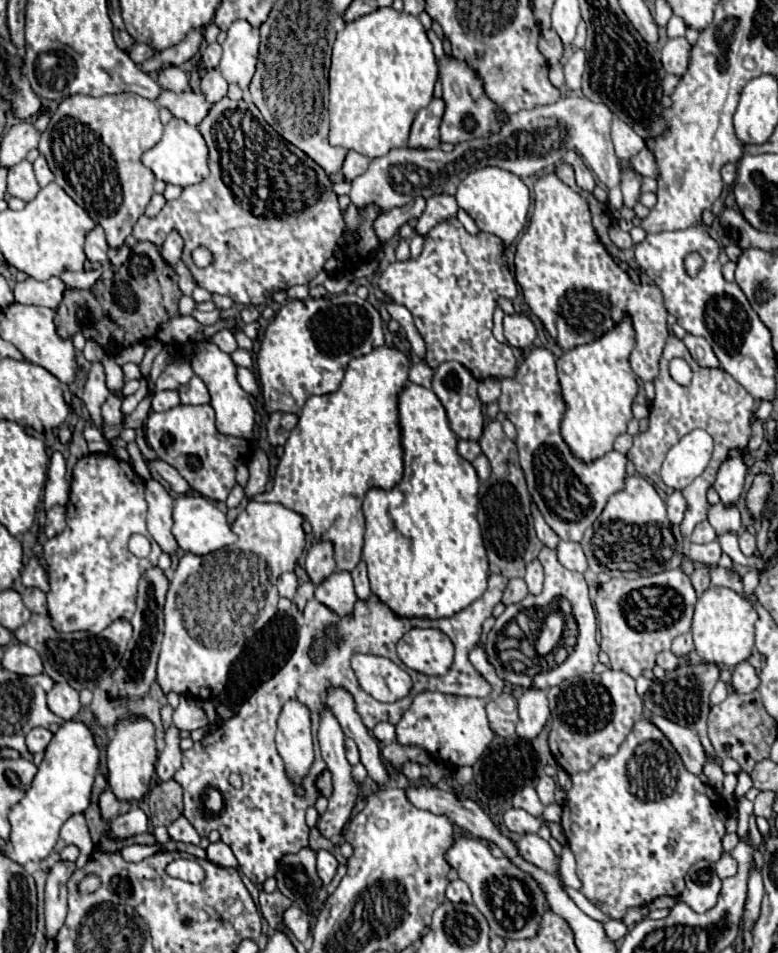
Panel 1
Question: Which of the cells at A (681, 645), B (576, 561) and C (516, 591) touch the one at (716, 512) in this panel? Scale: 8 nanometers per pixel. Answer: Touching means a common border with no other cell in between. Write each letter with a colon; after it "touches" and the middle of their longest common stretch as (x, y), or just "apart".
A: apart
B: apart
C: apart

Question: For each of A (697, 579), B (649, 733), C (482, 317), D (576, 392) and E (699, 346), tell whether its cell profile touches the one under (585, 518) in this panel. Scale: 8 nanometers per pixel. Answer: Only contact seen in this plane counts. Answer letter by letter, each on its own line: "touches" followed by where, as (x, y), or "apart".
A: apart
B: apart
C: touches (511, 377)
D: touches (561, 420)
E: apart

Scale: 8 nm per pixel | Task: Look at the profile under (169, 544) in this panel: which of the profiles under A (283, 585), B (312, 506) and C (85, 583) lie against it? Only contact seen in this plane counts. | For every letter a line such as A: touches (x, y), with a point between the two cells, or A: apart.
A: apart
B: apart
C: touches (146, 517)

